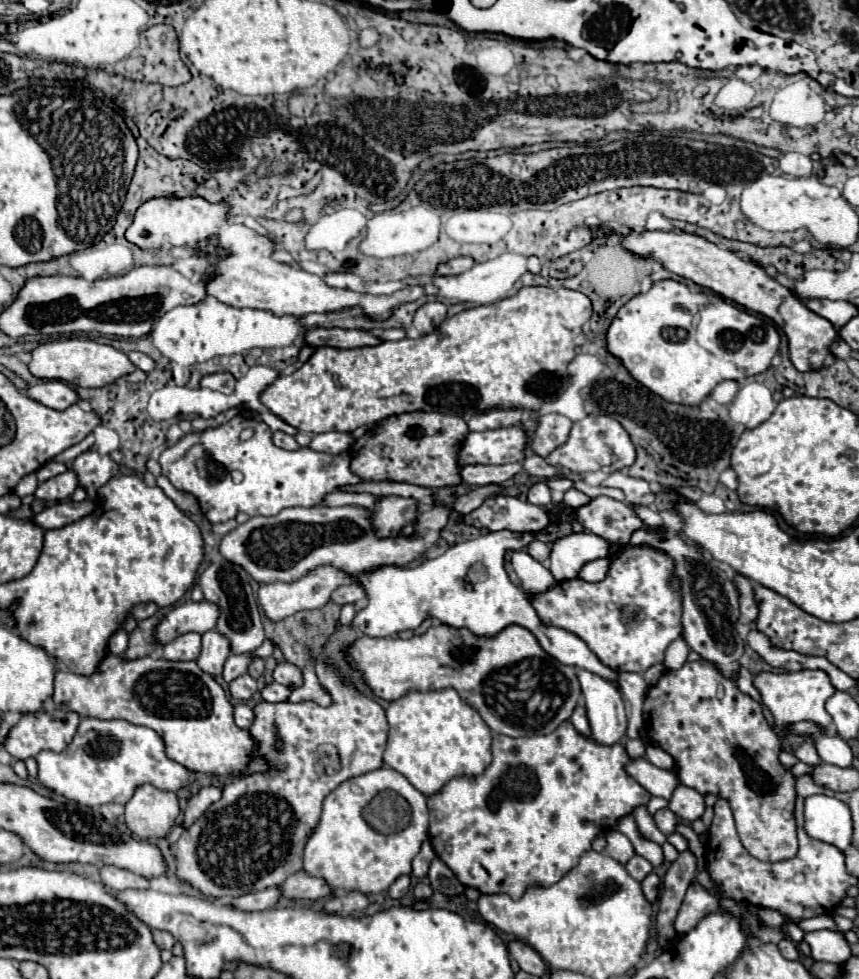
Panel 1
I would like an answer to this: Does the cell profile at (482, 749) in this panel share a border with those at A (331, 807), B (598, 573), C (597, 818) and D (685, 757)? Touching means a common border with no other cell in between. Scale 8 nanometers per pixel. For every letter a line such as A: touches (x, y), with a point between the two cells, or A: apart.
A: touches (406, 778)
B: apart
C: touches (468, 775)
D: apart

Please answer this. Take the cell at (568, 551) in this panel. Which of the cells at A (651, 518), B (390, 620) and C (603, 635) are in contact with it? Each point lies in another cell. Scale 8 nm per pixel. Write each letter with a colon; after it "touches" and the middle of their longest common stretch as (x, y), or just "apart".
A: apart
B: touches (567, 535)
C: touches (567, 579)

